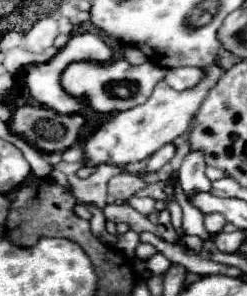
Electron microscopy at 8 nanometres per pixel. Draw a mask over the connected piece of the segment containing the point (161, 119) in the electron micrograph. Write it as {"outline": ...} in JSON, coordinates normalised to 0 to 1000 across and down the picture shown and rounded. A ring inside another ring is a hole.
{"outline":[[[854,216],[830,230],[830,257],[757,304],[700,304],[668,270],[644,270],[628,284],[619,318],[603,338],[555,365],[530,365],[522,378],[466,385],[441,412],[425,412],[377,459],[344,473],[344,527],[352,554],[312,588],[328,601],[360,595],[393,554],[530,554],[555,547],[555,534],[603,534],[619,514],[636,514],[652,493],[692,486],[717,459],[749,453],[765,439],[773,399],[798,385],[814,345],[846,318],[846,304],[895,270],[911,236],[887,216]]]}

